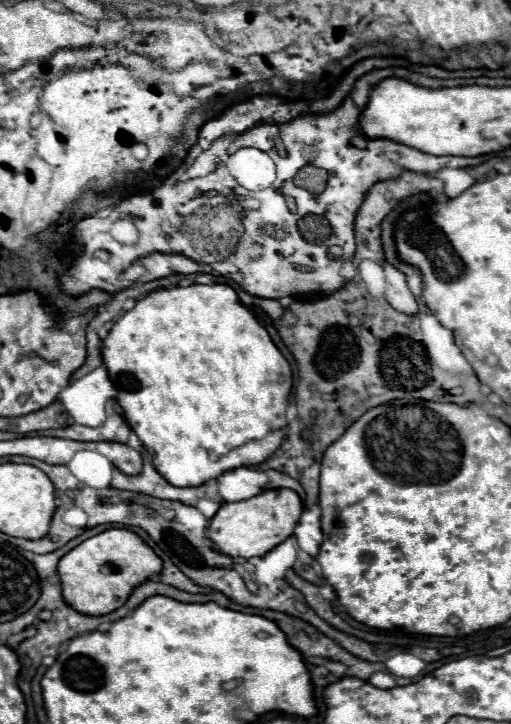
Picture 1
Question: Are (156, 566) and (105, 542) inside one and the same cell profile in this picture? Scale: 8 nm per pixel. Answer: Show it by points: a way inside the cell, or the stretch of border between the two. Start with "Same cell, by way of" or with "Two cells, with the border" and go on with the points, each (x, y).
Same cell, by way of (106, 549)

